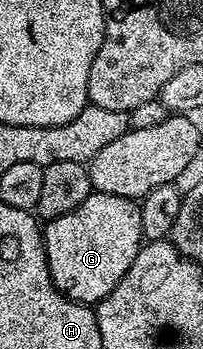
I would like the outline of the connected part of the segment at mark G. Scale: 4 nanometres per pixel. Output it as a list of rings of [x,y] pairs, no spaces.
[[[94,191],[72,213],[64,213],[45,224],[44,242],[48,269],[58,292],[77,303],[97,305],[120,285],[120,277],[128,273],[144,242],[138,203]]]

